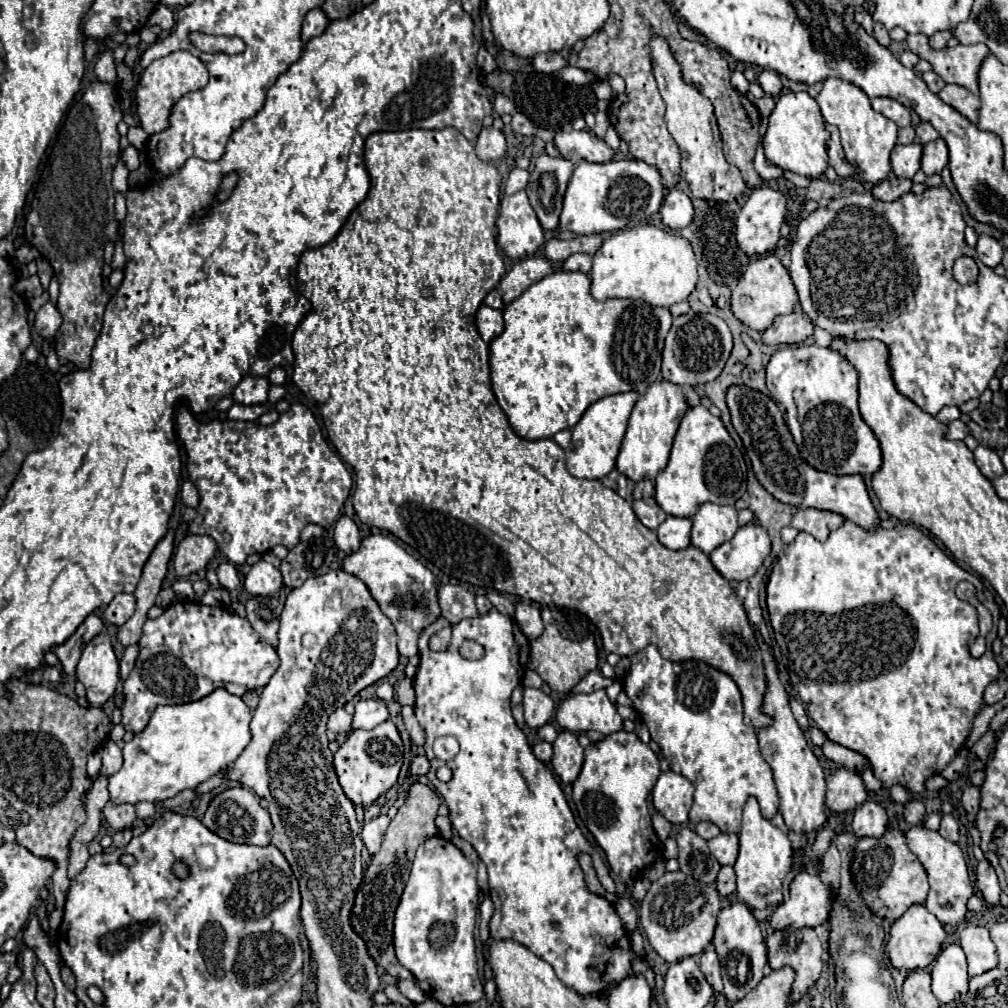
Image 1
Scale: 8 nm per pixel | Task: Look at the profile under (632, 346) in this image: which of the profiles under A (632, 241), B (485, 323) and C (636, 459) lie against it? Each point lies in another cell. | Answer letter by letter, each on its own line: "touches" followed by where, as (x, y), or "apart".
A: touches (621, 298)
B: touches (503, 327)
C: touches (649, 385)

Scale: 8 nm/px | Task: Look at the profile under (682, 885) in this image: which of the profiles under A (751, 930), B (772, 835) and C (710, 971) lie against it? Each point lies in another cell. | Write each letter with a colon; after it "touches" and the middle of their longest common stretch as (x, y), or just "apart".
A: touches (716, 924)
B: apart
C: touches (703, 951)

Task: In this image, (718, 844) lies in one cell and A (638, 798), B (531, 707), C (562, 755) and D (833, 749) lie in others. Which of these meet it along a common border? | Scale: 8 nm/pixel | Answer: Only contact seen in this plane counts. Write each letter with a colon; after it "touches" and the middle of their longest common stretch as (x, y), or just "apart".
A: apart
B: apart
C: apart
D: apart

